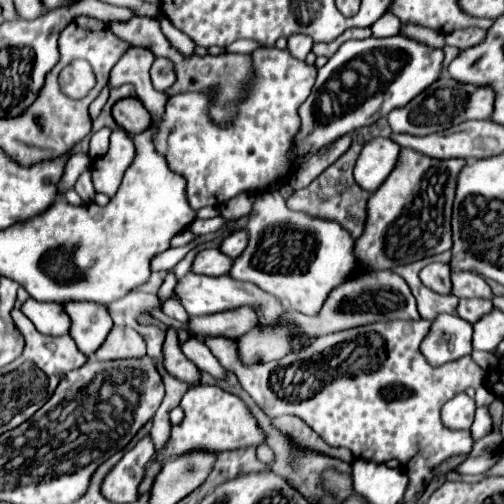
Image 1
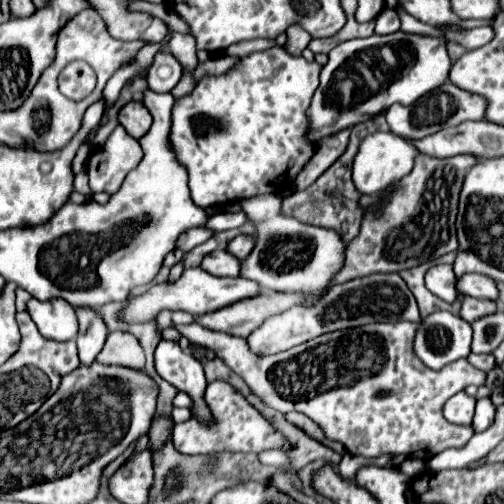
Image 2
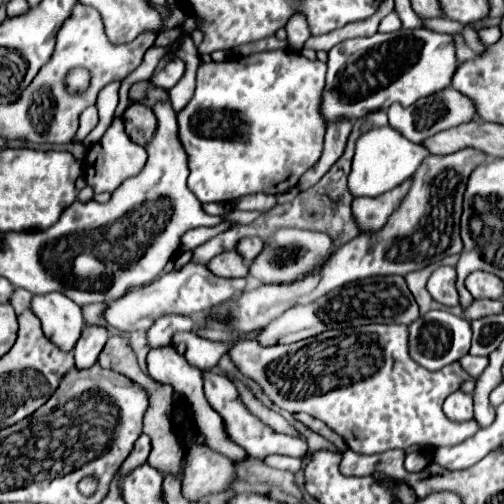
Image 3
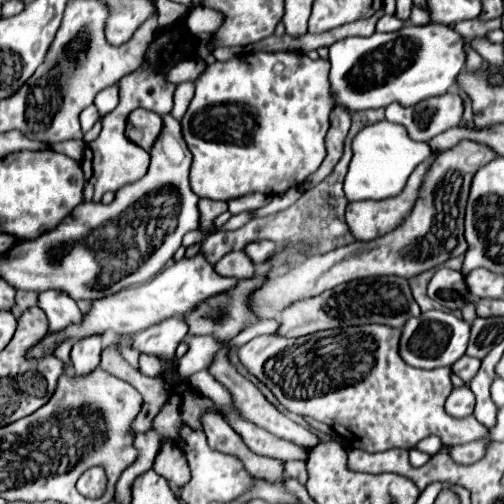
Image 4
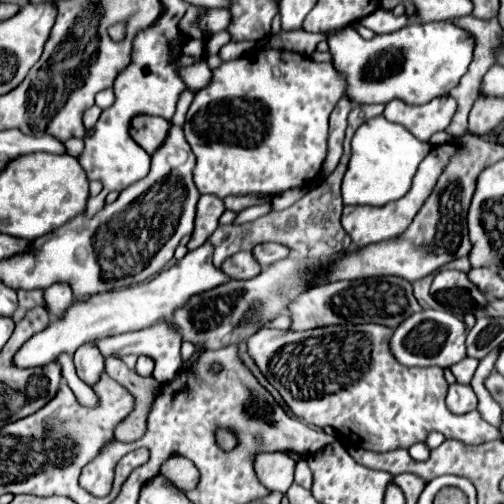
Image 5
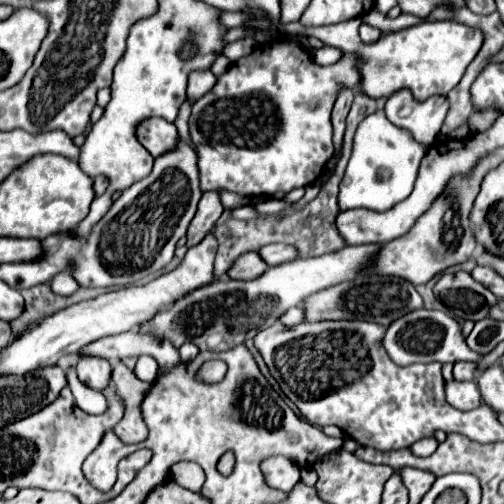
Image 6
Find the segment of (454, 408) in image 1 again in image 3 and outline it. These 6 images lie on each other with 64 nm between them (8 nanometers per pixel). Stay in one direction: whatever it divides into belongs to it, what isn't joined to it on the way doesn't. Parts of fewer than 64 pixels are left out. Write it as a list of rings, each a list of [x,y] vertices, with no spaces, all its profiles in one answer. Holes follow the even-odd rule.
[[[458,390],[446,398],[444,414],[454,422],[466,422],[466,420],[472,420],[472,406],[474,406],[472,396]]]

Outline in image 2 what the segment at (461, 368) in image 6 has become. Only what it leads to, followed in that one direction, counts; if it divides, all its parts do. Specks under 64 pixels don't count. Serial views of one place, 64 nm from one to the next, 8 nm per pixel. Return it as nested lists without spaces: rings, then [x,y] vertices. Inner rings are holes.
[[[470,354],[468,362],[484,372],[490,372],[494,368],[494,356],[492,354]]]

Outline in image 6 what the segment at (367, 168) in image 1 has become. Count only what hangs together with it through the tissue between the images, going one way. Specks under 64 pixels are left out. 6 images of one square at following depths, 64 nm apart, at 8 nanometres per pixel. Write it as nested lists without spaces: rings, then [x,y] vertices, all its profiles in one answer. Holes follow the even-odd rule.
[[[376,112],[366,120],[362,120],[354,136],[352,158],[340,182],[340,196],[338,196],[340,210],[350,208],[386,210],[404,200],[414,188],[416,172],[420,160],[426,156],[426,150],[428,148],[424,148],[424,144],[416,144],[416,140],[412,140],[408,132],[396,128],[384,116],[384,112]]]

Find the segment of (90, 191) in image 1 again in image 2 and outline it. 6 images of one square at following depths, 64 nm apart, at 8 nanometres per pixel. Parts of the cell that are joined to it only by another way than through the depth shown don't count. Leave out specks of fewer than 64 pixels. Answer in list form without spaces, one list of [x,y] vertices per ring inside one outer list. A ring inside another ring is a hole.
[[[80,172],[76,178],[74,178],[74,190],[80,192],[80,194],[86,194],[86,196],[92,196],[92,190],[88,186],[88,174],[86,172]]]

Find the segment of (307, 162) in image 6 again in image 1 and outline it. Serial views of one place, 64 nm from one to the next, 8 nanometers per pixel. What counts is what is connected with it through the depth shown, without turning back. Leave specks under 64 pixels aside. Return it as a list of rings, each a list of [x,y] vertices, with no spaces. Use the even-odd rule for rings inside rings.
[[[258,48],[252,52],[256,80],[250,92],[238,106],[238,116],[232,126],[220,128],[210,122],[210,96],[186,92],[172,96],[164,106],[160,120],[152,118],[154,148],[160,152],[168,168],[186,180],[186,198],[192,210],[204,206],[220,206],[242,192],[260,194],[278,184],[280,178],[292,174],[292,138],[300,128],[298,106],[308,98],[316,68],[292,58],[288,50]]]

